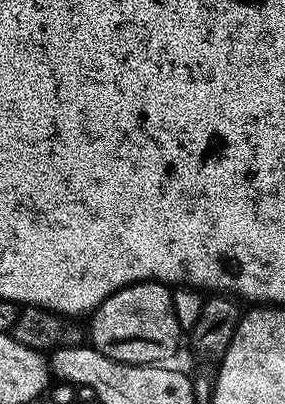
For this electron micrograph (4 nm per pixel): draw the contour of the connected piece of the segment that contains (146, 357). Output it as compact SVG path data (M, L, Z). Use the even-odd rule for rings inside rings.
M144 280L137 284L128 284L126 288L117 290L94 309L90 317L89 340L99 352L104 352L109 358L120 360L126 364L163 364L179 348L181 329L177 322L177 314L173 314L172 289L166 284L153 280Z

